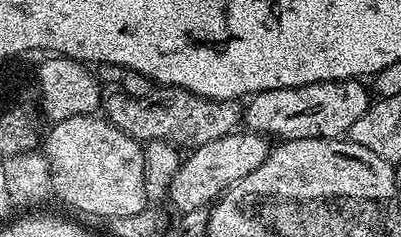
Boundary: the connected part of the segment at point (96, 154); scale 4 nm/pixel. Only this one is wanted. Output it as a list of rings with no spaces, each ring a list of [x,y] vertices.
[[[70,113],[69,116],[63,121],[52,124],[48,129],[49,136],[45,135],[43,139],[43,154],[47,162],[50,163],[50,173],[52,174],[52,184],[55,185],[53,195],[56,198],[61,198],[63,202],[69,207],[74,207],[77,211],[82,211],[85,215],[94,215],[100,221],[106,221],[115,217],[127,217],[128,214],[139,213],[147,206],[145,200],[145,191],[147,192],[147,184],[145,181],[144,173],[144,157],[145,152],[142,144],[136,139],[132,139],[127,133],[123,133],[118,129],[114,123],[109,122],[108,119],[102,117],[100,114],[93,115],[94,113]]]

